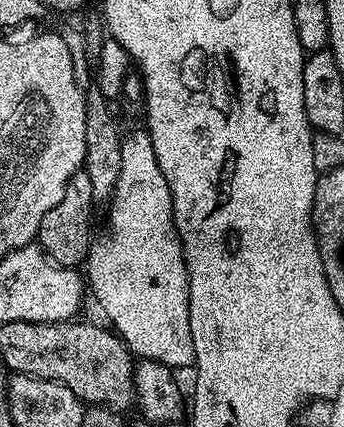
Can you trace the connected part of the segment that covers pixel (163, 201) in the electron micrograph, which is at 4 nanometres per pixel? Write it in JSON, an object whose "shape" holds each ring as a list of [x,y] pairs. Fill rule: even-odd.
{"shape":[[[138,129],[121,140],[119,179],[113,198],[107,204],[109,228],[105,235],[92,240],[85,256],[83,275],[87,287],[93,290],[101,311],[110,319],[112,330],[121,336],[138,360],[150,359],[170,369],[194,366],[195,345],[191,341],[189,320],[189,274],[185,268],[185,254],[181,252],[181,239],[173,220],[171,189],[167,189],[167,177],[155,161],[155,149],[148,131]]]}

